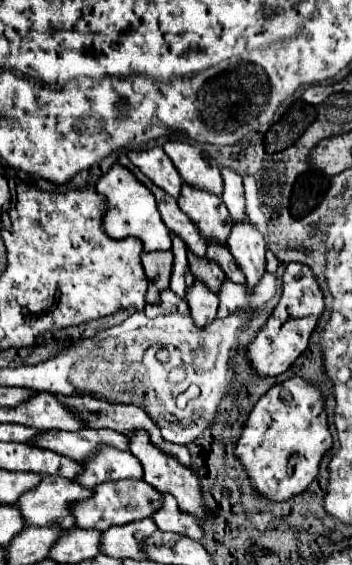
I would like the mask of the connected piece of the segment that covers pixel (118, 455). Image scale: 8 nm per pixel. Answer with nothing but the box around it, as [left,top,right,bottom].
[76,448,142,488]

